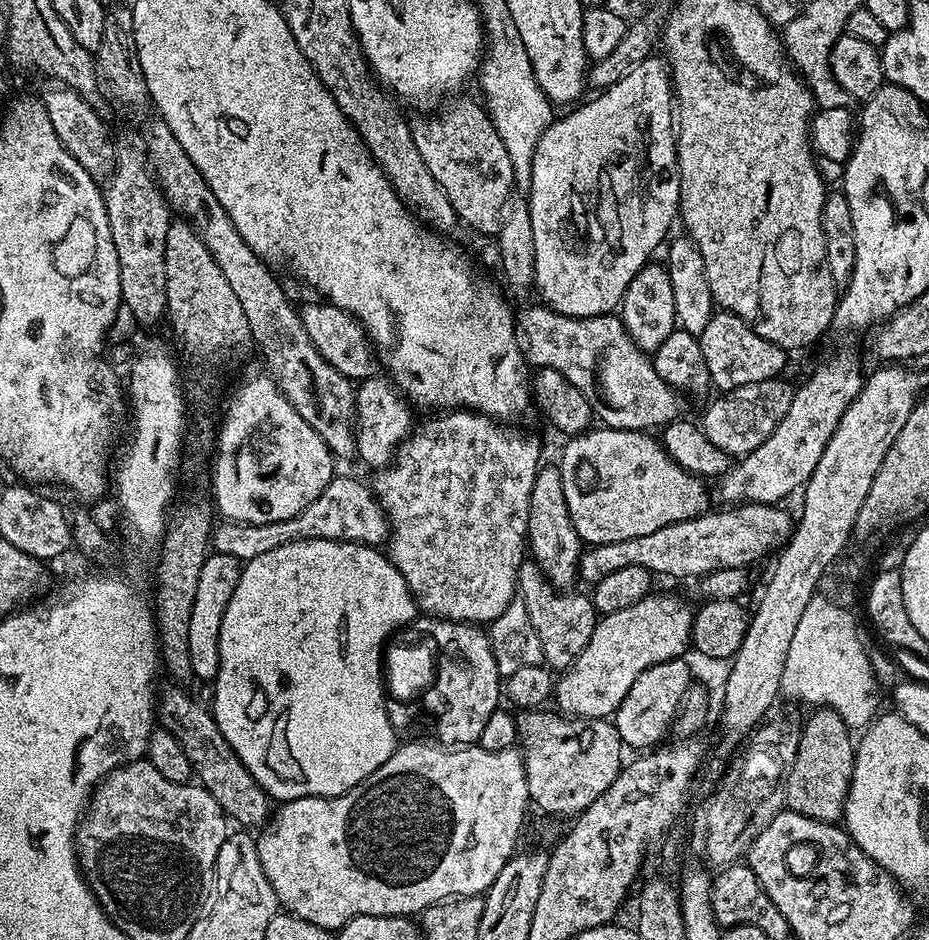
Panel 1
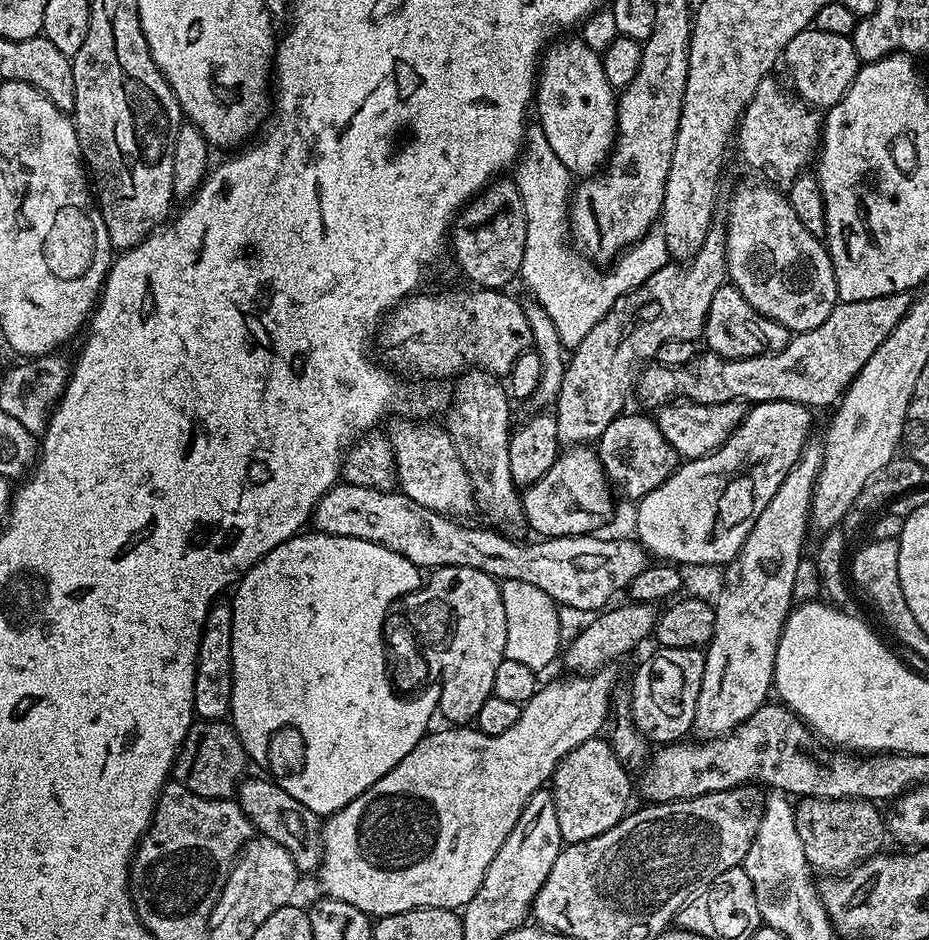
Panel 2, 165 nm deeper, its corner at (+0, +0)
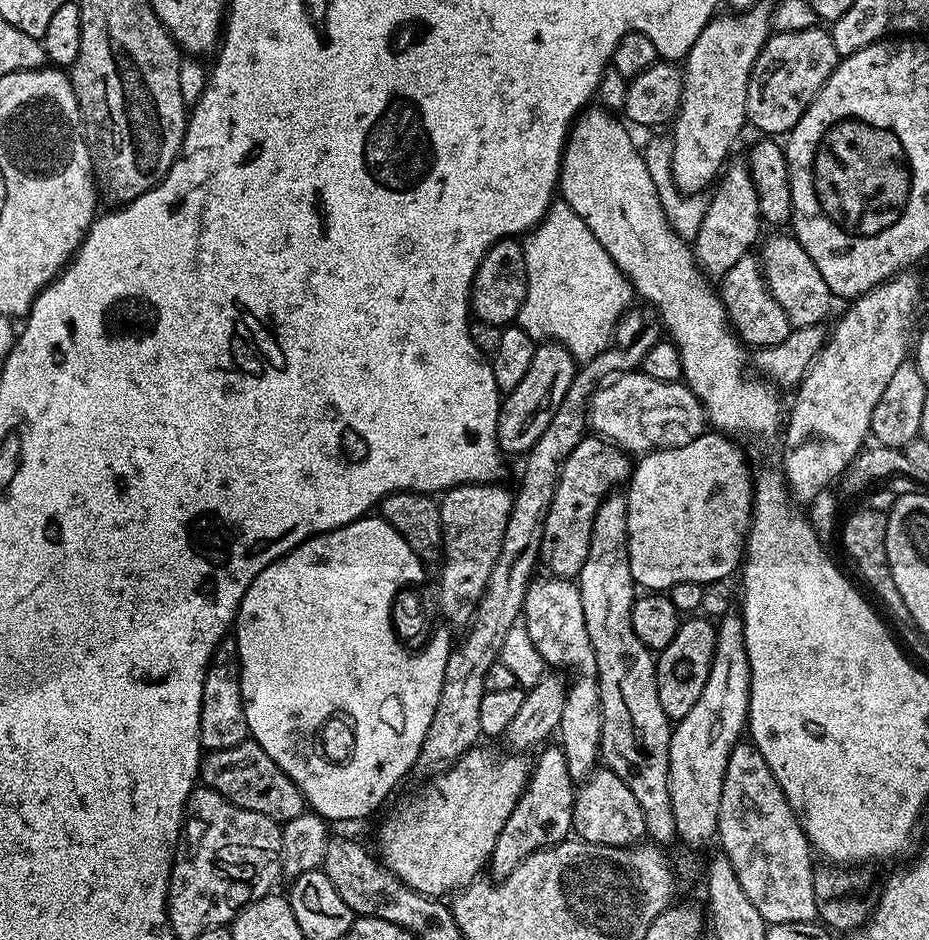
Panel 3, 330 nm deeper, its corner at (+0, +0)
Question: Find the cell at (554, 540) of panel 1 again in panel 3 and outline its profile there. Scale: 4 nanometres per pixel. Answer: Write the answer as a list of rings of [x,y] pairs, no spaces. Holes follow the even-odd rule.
[[[537,343],[530,370],[526,370],[522,382],[518,382],[518,386],[514,386],[514,390],[503,397],[500,405],[496,441],[500,443],[501,453],[527,454],[531,450],[534,442],[542,438],[542,430],[550,426],[550,418],[554,418],[566,390],[570,390],[570,382],[574,382],[577,371],[578,363],[564,344]]]

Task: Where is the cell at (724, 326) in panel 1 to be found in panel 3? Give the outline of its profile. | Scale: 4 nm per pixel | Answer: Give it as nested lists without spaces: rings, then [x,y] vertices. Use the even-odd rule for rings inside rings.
[[[755,255],[738,258],[738,262],[734,262],[734,266],[730,266],[730,270],[726,270],[726,274],[719,277],[718,295],[724,303],[733,332],[745,345],[753,349],[773,348],[791,334],[792,323],[786,318],[782,306],[774,302],[768,283],[764,280],[764,269]]]

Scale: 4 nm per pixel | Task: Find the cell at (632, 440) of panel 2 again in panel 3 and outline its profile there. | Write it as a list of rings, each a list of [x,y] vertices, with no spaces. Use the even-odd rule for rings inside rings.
[[[595,434],[585,435],[574,450],[560,465],[560,477],[554,490],[554,498],[548,507],[540,560],[549,568],[553,577],[576,578],[586,562],[590,550],[590,530],[594,526],[594,514],[604,497],[625,483],[631,477],[634,464],[615,444],[601,440]]]

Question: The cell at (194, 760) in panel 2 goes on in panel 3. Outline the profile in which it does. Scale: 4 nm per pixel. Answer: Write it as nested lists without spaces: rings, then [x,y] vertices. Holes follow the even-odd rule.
[[[251,738],[243,740],[238,746],[230,746],[230,750],[208,752],[200,762],[200,780],[203,787],[222,794],[222,798],[226,798],[234,806],[260,812],[281,826],[288,820],[298,818],[306,810],[306,801],[298,786],[294,786],[291,778],[276,765],[274,758],[270,758],[270,754],[266,754],[266,750],[262,750],[262,746],[258,746]]]

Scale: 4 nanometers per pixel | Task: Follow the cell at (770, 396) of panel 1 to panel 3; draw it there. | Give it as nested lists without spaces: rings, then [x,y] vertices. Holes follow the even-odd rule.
[[[639,370],[621,372],[597,387],[588,401],[586,420],[591,431],[601,440],[615,444],[628,454],[647,454],[657,448],[686,446],[686,442],[694,442],[694,438],[703,436],[706,431],[705,410],[687,384],[663,384],[658,378],[650,378]]]

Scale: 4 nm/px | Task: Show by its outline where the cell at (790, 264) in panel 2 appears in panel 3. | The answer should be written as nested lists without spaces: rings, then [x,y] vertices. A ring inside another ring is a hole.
[[[772,236],[765,239],[764,253],[759,253],[758,259],[764,269],[764,280],[768,283],[770,294],[778,306],[786,314],[793,328],[805,328],[811,324],[820,324],[828,316],[828,307],[834,303],[832,291],[826,286],[822,274],[818,274],[818,266],[810,262],[810,254],[802,250],[795,236]]]

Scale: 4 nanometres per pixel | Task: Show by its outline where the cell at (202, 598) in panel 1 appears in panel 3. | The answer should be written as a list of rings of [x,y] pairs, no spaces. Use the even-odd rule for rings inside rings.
[[[235,635],[223,636],[214,650],[212,660],[206,670],[206,682],[202,686],[202,714],[200,715],[200,746],[208,752],[230,750],[230,746],[238,746],[249,739],[246,710],[242,702],[242,686],[240,685],[240,655],[236,649]]]

